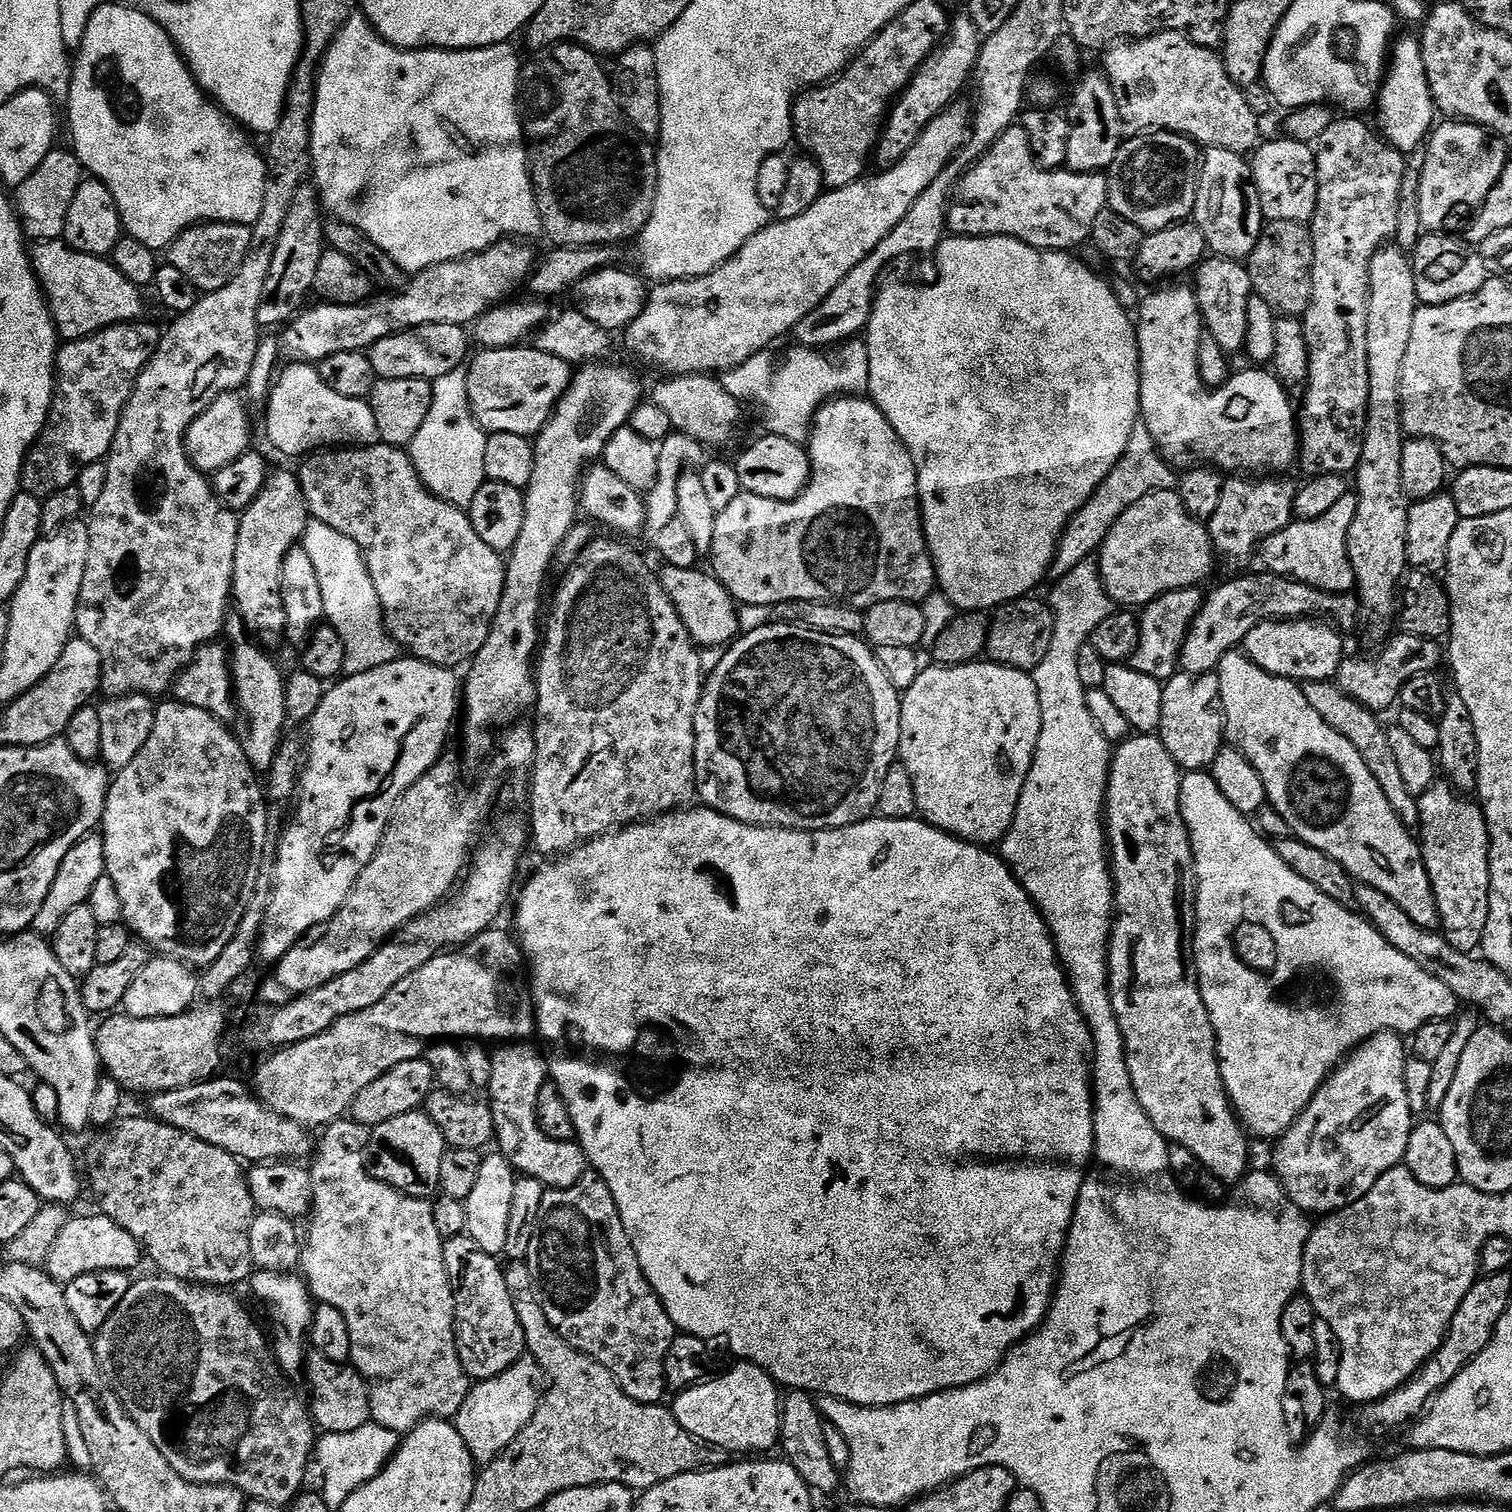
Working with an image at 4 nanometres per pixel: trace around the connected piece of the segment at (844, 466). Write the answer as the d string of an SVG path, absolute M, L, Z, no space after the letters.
M842 396L823 404L818 410L818 414L812 423L812 435L810 437L811 443L814 445L820 444L817 448L814 446L808 448L808 456L812 459L812 476L808 479L808 485L805 486L803 494L793 500L767 500L766 498L758 498L754 494L746 491L741 491L738 498L734 498L734 502L730 502L730 506L726 506L726 510L722 510L717 518L717 525L714 531L713 548L710 553L710 560L712 560L711 571L714 573L716 579L721 580L724 584L725 590L729 592L732 599L743 604L769 604L775 606L786 602L787 600L822 600L825 602L847 602L851 607L857 610L867 610L872 608L878 602L890 602L891 600L911 600L913 602L921 602L930 595L937 587L938 581L936 579L936 563L932 561L932 551L928 549L928 540L924 536L924 517L920 510L920 491L918 490L918 474L914 466L914 458L910 458L910 450L906 450L906 446L902 442L902 438L898 438L898 434L894 430L894 426L890 426L890 422L886 418L886 414L882 414L882 410L878 410L878 406L872 399L864 396Z

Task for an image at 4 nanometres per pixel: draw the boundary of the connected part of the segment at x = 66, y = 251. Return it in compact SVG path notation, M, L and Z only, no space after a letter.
M63 239L46 240L31 249L32 270L48 301L56 335L61 341L81 340L115 324L139 321L144 312L144 295L134 282L122 278L111 259L74 250Z

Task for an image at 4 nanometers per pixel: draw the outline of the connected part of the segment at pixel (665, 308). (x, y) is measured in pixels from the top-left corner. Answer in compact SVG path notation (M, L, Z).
M957 102L951 104L938 118L934 118L918 134L918 140L898 163L880 170L877 176L865 174L860 179L850 182L850 186L842 186L825 191L824 195L806 210L806 214L798 214L798 218L789 220L777 219L775 222L765 224L764 228L749 238L729 260L718 266L710 274L699 276L693 280L678 280L668 283L657 283L647 293L644 309L632 322L623 329L624 344L644 364L652 368L661 368L669 377L689 376L695 372L701 374L723 374L732 368L742 366L746 358L754 354L771 349L772 343L779 336L793 331L806 314L810 314L824 301L910 214L910 206L918 202L918 198L942 174L948 163L954 159L957 152L968 142L970 131L970 108Z

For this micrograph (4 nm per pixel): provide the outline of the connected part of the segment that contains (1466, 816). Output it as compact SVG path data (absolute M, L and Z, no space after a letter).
M1447 782L1430 785L1419 796L1418 803L1418 843L1438 906L1439 931L1454 950L1475 953L1490 914L1490 838L1484 809Z

